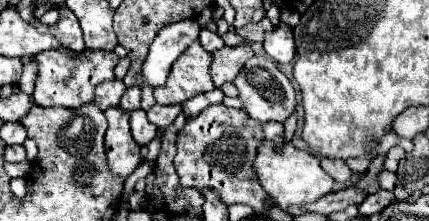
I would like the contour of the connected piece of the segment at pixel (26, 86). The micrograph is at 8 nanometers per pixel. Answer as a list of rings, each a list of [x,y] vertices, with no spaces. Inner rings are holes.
[[[35,59],[24,65],[21,79],[18,83],[18,88],[20,91],[27,93],[27,95],[32,96],[35,87],[35,81],[37,76],[37,62]]]

